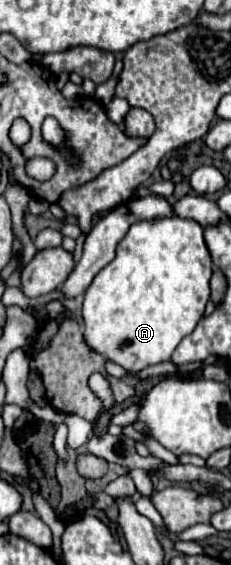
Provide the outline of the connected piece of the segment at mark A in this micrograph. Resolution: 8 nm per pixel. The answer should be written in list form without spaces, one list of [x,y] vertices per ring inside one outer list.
[[[178,215],[158,221],[140,221],[128,229],[126,237],[118,243],[114,261],[94,277],[84,293],[84,341],[92,351],[128,371],[170,361],[178,343],[194,331],[210,299],[208,281],[212,277],[212,261],[202,233],[204,229],[196,221],[180,219]]]

